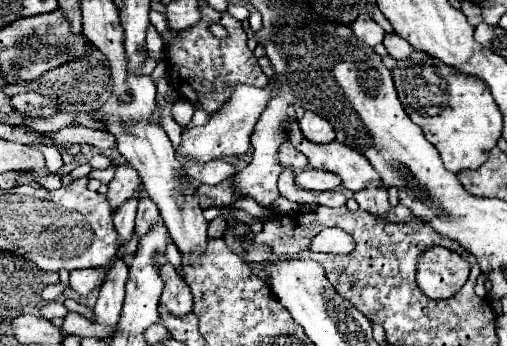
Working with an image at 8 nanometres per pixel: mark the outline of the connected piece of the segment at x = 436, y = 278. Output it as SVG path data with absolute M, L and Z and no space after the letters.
M430 247L420 253L416 267L418 287L430 299L450 299L466 283L470 265L452 249Z

